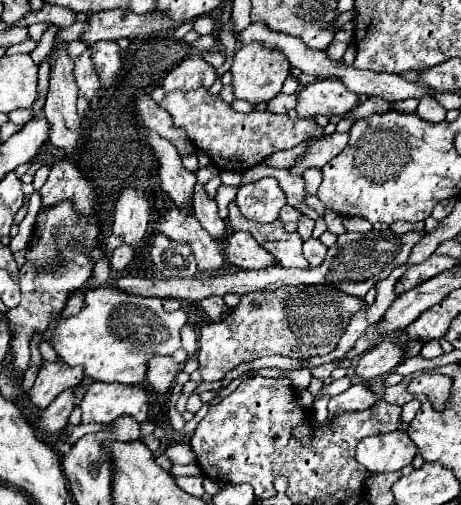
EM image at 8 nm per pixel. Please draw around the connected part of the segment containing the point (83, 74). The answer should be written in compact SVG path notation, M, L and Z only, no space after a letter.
M86 48L76 60L74 60L74 78L76 78L76 84L80 88L80 92L92 100L96 98L98 90L100 90L100 82L98 82L98 76L92 72L92 50Z

